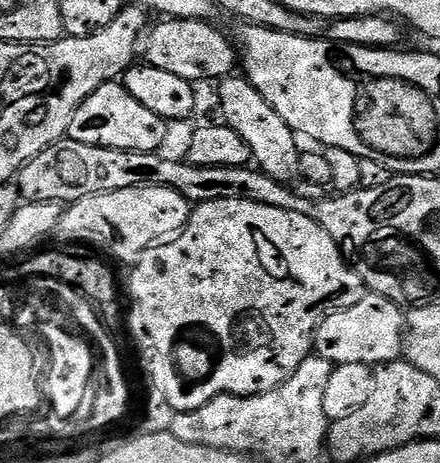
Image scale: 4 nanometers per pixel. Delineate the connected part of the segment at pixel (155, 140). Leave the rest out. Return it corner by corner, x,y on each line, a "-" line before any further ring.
113,82
98,86
98,90
94,90
94,94
86,97
82,106
74,110
74,118
68,127
67,139
74,142
86,142
86,146
102,146
110,150
159,153
163,149
160,147
168,140
168,128
170,128
169,121
158,118
158,114
142,106
142,102
138,102
138,98
134,98
134,94
130,94
130,90
126,90
123,83

